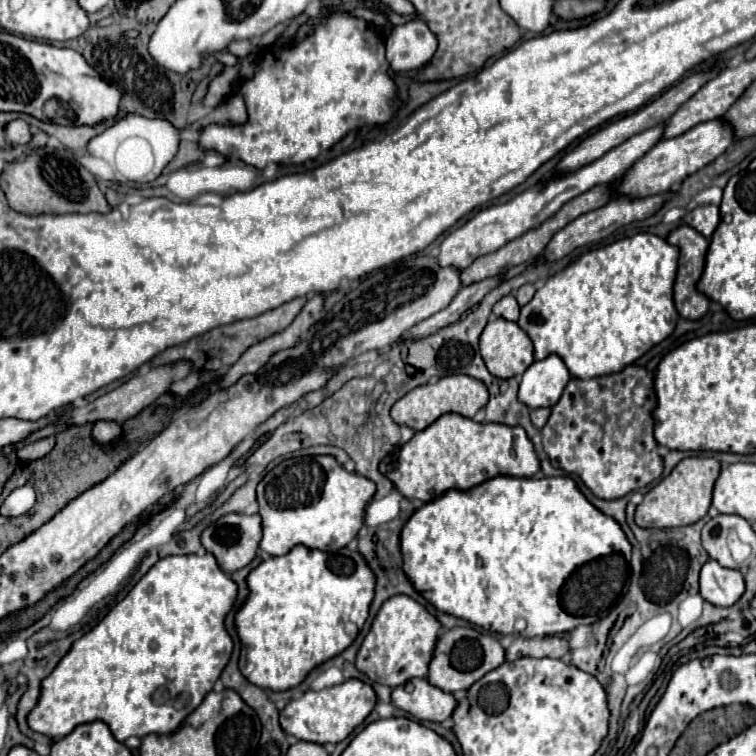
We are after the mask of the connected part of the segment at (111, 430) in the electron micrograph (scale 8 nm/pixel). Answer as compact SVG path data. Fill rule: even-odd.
M95 422L91 436L95 438L95 442L103 442L103 446L107 446L107 442L115 442L115 438L119 438L119 426L117 422Z

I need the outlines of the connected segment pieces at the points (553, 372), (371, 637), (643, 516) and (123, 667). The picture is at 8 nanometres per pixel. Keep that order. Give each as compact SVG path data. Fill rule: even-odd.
M551 354L545 360L533 362L519 384L519 400L529 408L543 408L555 406L563 394L563 388L571 380L571 374L565 362Z
M405 594L393 596L381 606L377 618L373 620L355 664L373 682L391 688L401 686L411 678L425 678L427 662L431 662L431 654L435 654L435 638L439 638L439 634L441 622L431 612L427 612L423 604L415 602L411 596Z
M691 456L681 460L669 476L665 476L659 484L655 484L637 506L635 522L641 528L673 528L673 526L687 526L701 520L713 500L715 480L721 474L721 464L717 458L703 458Z
M213 554L167 556L159 560L135 588L85 636L81 636L57 668L43 680L41 696L29 714L29 726L53 740L71 734L79 724L101 720L119 742L129 736L169 734L213 690L233 654L225 618L237 602L237 584L219 570Z

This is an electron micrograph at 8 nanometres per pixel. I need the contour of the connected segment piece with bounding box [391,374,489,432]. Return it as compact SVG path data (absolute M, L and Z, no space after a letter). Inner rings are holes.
M457 374L457 376L445 376L445 378L437 380L435 384L417 386L415 390L411 390L409 394L405 394L403 398L399 398L393 404L391 418L397 424L405 424L405 426L413 428L415 432L421 432L447 412L457 412L465 418L473 418L477 414L477 410L481 410L487 402L489 402L489 392L483 382L479 382L471 376L465 376L465 374Z

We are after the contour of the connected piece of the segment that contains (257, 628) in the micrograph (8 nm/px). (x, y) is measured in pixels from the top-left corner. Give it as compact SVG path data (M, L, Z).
M295 546L285 556L263 560L247 576L247 584L251 594L243 608L235 614L237 634L241 638L239 668L251 684L265 690L289 690L293 686L299 686L313 668L345 652L355 638L345 634L343 624L351 620L363 628L369 616L371 600L375 596L373 570L367 566L365 558L359 552L349 548L329 554L323 550L311 550L307 546Z

